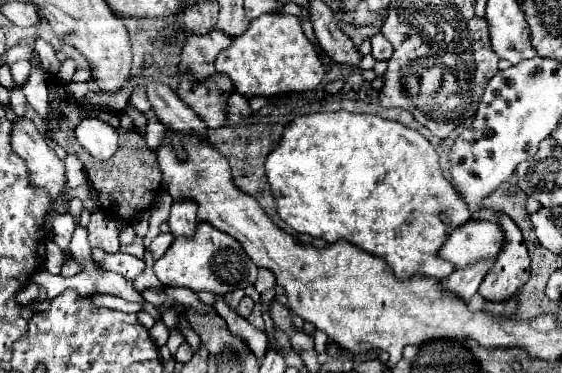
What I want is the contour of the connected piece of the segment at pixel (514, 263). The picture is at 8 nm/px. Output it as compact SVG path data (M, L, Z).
M499 215L499 225L505 231L505 245L479 287L485 301L497 303L511 299L529 279L529 255L521 229L507 215Z

